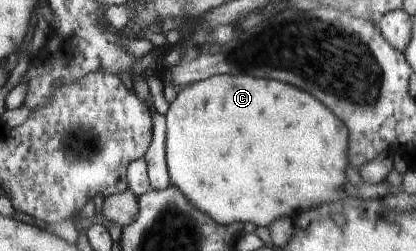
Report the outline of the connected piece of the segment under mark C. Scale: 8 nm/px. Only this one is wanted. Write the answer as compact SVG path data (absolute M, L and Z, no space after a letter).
M215 75L205 80L195 82L178 89L175 100L169 104L164 115L166 120L166 164L171 185L181 190L181 194L193 204L197 210L205 212L211 220L223 225L251 222L255 226L270 226L270 224L297 212L307 212L309 208L319 208L323 204L333 204L345 200L343 188L348 181L345 176L349 160L349 132L345 124L334 116L329 108L319 104L311 94L277 80L261 80L261 78L245 75Z

